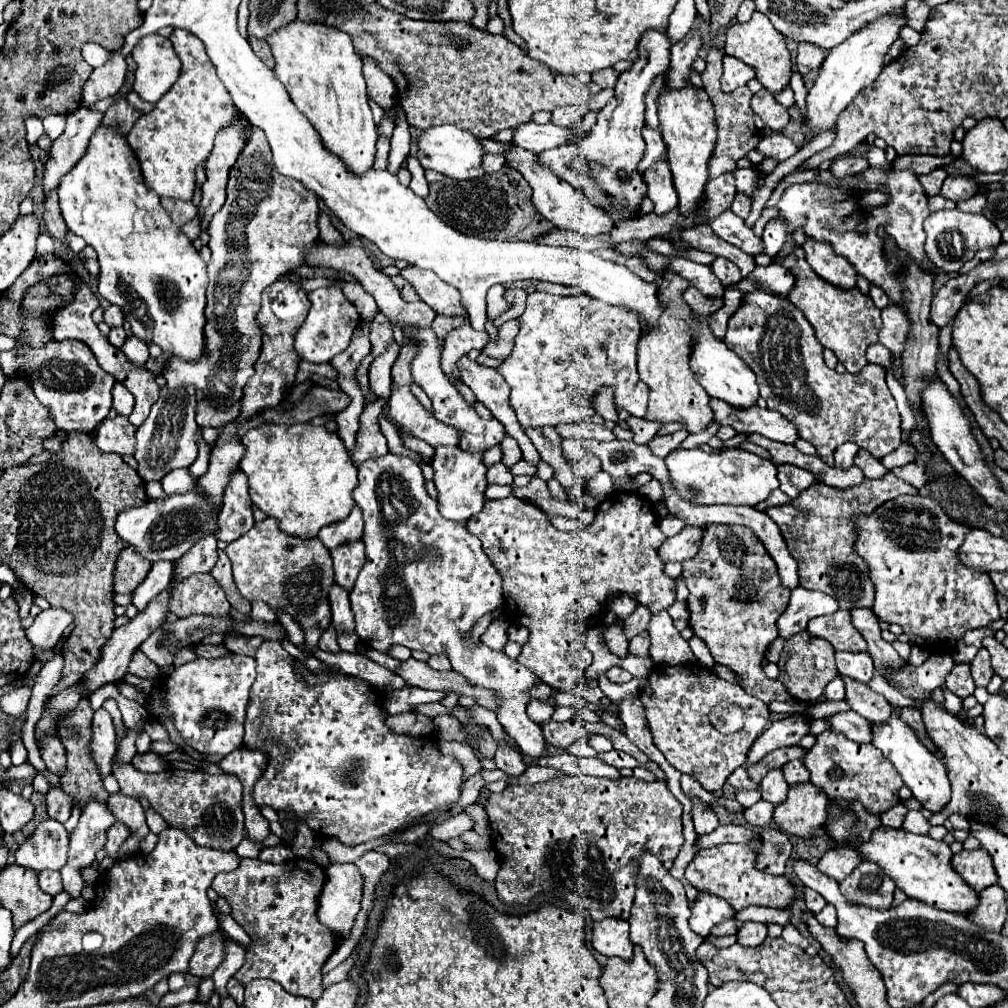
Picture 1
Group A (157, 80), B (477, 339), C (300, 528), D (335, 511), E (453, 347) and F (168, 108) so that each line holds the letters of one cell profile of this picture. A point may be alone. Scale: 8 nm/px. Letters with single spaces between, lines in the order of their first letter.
A
B E
C D
F

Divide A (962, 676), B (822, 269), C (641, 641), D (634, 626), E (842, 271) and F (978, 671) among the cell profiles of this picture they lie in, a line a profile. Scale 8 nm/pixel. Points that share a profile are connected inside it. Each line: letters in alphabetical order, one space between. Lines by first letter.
A
B E
C
D
F

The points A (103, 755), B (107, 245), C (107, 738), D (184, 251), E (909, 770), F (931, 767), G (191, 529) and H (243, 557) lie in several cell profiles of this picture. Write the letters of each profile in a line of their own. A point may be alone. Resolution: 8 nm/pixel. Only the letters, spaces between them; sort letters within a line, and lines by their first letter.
A C
B D
E F
G
H

